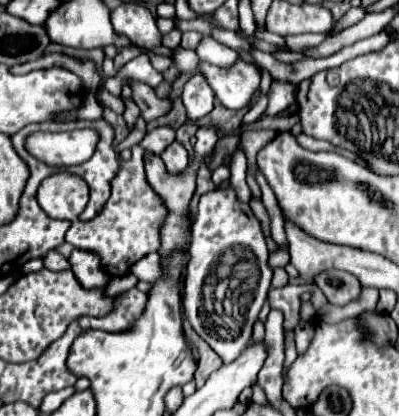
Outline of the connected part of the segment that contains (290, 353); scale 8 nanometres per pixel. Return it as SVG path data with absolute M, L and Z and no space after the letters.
M284 331L284 351L285 351L285 361L283 365L283 374L290 368L290 364L294 362L298 356L295 347L294 332Z

